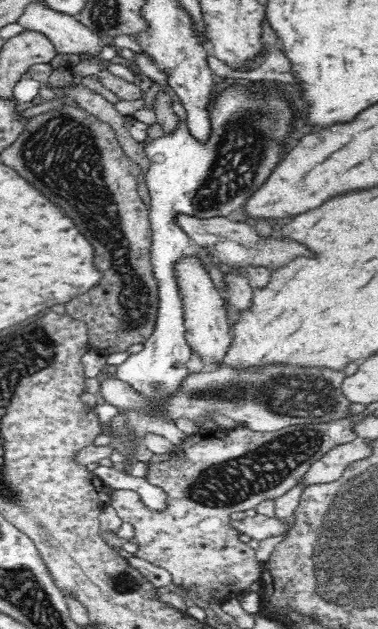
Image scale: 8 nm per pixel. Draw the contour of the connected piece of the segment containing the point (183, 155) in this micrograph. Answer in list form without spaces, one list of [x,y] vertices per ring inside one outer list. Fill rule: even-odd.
[[[260,81],[258,87],[237,85],[234,82],[224,85],[226,89],[212,101],[214,107],[209,112],[210,137],[206,143],[200,143],[192,137],[190,130],[186,128],[188,112],[176,99],[171,103],[171,108],[179,118],[178,129],[143,147],[150,160],[145,182],[150,191],[150,204],[147,205],[152,230],[150,261],[158,284],[158,315],[154,331],[145,341],[142,350],[130,354],[126,361],[116,366],[116,377],[130,384],[134,391],[140,392],[151,408],[118,408],[118,414],[111,421],[121,435],[122,443],[129,453],[127,459],[131,459],[132,463],[136,461],[134,451],[146,448],[145,437],[150,433],[164,436],[176,446],[186,440],[185,433],[178,429],[175,422],[169,421],[161,408],[156,408],[163,407],[165,399],[180,389],[181,383],[189,374],[186,363],[192,355],[185,338],[184,308],[178,292],[174,263],[193,245],[178,226],[176,217],[180,213],[198,219],[230,215],[244,205],[256,189],[264,185],[264,181],[270,177],[270,171],[278,165],[284,153],[284,139],[288,139],[288,131],[296,117],[292,103],[284,95],[276,93],[276,89],[283,89],[287,85],[268,81]]]

